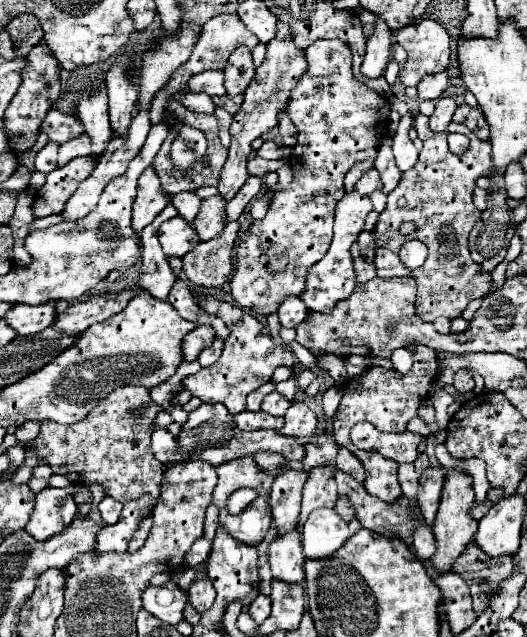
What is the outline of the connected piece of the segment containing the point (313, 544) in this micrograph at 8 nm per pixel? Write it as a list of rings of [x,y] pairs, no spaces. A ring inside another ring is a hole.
[[[328,508],[312,512],[302,528],[302,546],[306,558],[328,558],[350,538],[348,524]]]

